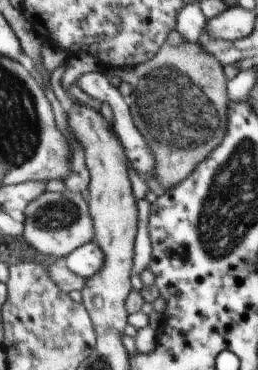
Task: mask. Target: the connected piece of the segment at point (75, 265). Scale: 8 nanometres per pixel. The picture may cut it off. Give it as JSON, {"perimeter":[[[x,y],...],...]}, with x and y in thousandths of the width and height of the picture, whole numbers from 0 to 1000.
{"perimeter":[[[349,651],[267,681],[240,697],[240,708],[260,730],[329,754],[337,746],[360,746],[399,719],[399,686],[384,665]]]}

